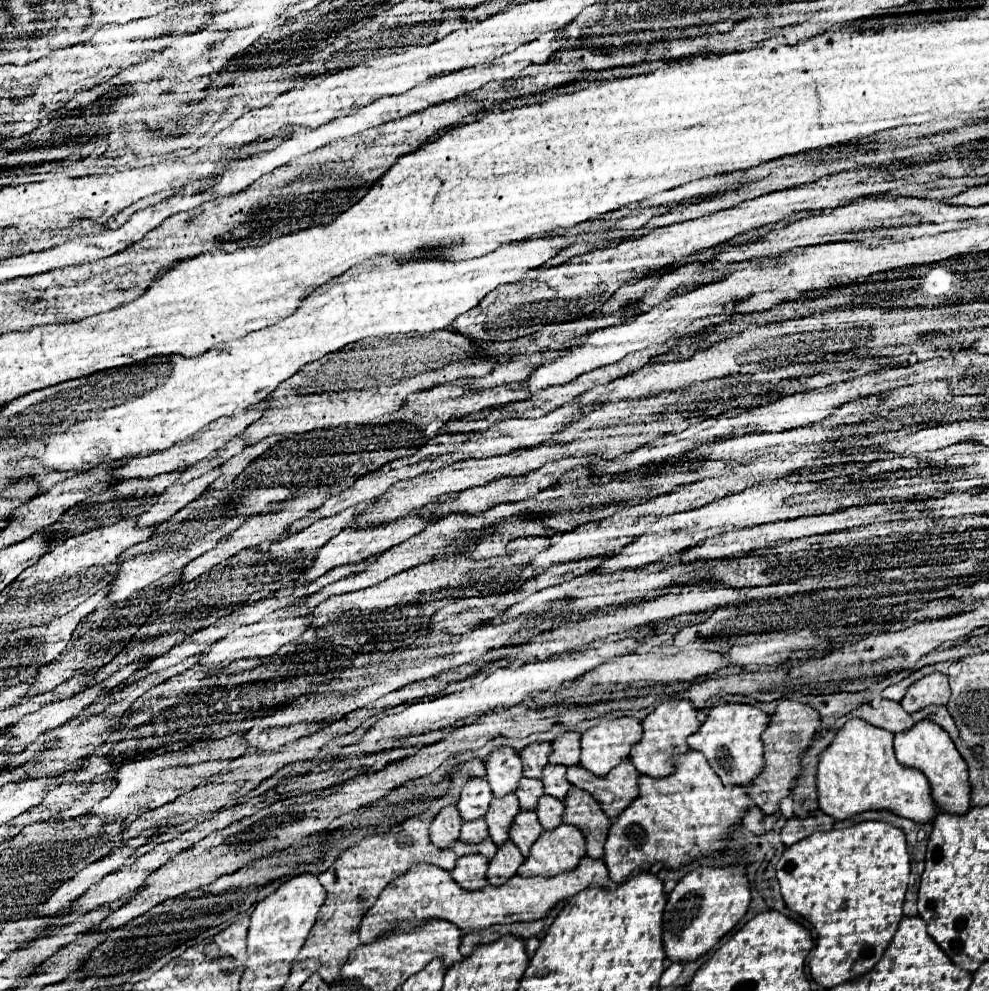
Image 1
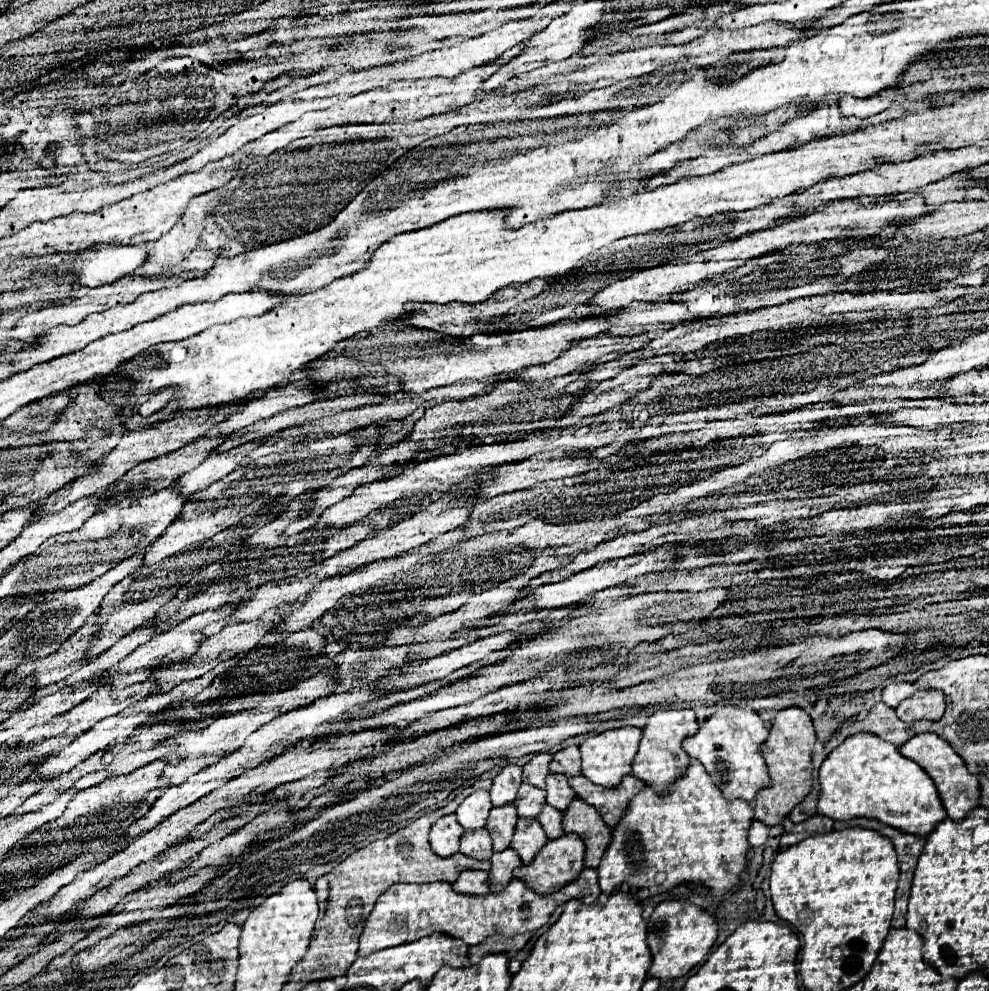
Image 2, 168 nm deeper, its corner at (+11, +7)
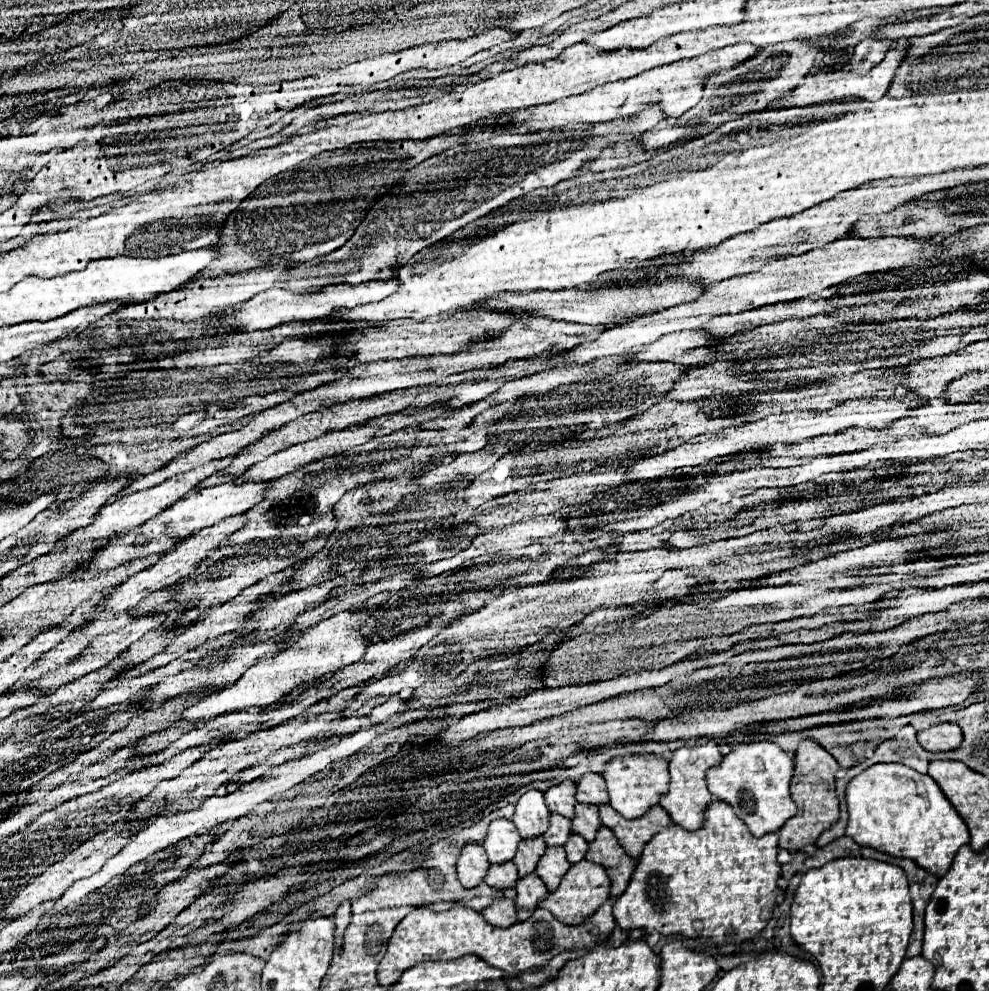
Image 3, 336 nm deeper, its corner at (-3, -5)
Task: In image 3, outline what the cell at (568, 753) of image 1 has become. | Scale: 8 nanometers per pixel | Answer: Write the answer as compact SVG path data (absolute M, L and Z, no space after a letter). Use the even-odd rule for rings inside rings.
M585 772L577 782L575 798L577 802L585 802L585 804L597 804L597 806L607 804L609 796L607 796L607 786L603 782L603 776L595 772Z

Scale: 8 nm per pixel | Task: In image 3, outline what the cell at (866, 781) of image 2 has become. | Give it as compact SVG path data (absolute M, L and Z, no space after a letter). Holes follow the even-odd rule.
M893 762L893 764L873 764L865 768L847 784L845 800L849 810L849 822L847 822L845 834L851 836L859 846L871 846L891 856L911 858L919 866L925 866L925 870L937 876L943 876L949 870L959 846L969 842L969 830L963 818L945 798L945 794L935 784L935 780L929 778L927 774L919 774L917 770L911 770L909 766Z

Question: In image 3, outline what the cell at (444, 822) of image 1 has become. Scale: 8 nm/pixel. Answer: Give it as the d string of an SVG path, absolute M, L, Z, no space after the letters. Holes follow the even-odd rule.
M477 842L463 844L463 848L459 852L459 858L457 858L459 882L465 888L473 888L479 882L483 882L483 876L485 876L487 868L489 868L489 860L487 860L487 854L485 854L483 846L477 844Z

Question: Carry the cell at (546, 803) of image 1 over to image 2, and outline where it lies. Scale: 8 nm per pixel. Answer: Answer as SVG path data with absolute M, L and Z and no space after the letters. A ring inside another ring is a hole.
M545 804L545 810L541 812L541 818L537 818L543 826L543 830L547 832L547 836L551 840L561 838L563 836L563 814L559 810L553 810L553 806Z

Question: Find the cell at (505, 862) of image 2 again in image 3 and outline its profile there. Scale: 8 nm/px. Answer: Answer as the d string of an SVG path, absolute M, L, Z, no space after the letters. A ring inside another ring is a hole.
M535 872L527 874L527 878L519 878L519 882L515 884L515 890L517 890L515 906L517 906L519 920L529 918L531 912L537 908L537 902L547 896L547 888Z

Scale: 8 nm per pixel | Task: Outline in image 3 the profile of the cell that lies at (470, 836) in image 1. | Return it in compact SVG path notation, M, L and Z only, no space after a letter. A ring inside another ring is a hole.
M503 862L503 866L495 866L491 864L489 870L487 870L487 878L485 878L485 884L501 890L501 888L507 888L507 886L515 886L517 882L517 868L513 862Z

